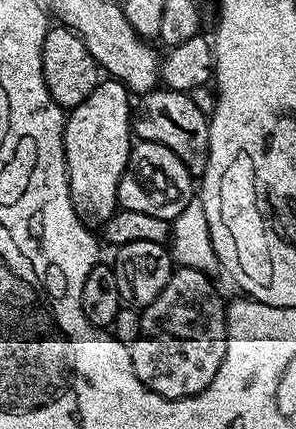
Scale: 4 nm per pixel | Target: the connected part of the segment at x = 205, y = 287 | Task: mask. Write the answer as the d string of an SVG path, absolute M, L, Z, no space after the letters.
M176 268L169 283L165 283L161 295L157 295L157 299L153 299L153 303L142 310L141 335L129 347L133 371L148 391L161 395L168 401L193 399L198 393L205 391L205 387L213 383L213 375L217 375L225 359L227 311L225 301L219 298L211 280L202 269Z

